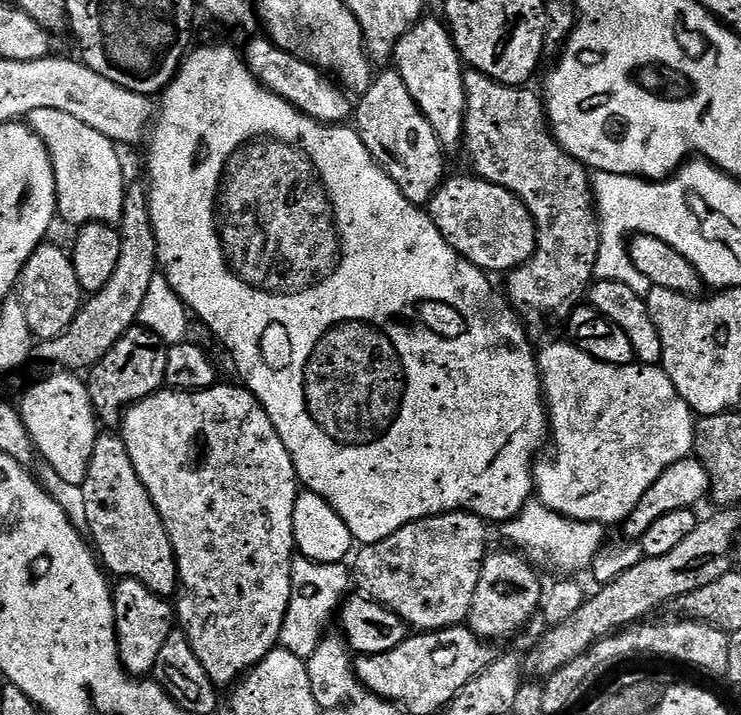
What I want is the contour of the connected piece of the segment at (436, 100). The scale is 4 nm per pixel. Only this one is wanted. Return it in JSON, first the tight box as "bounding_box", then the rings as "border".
{"bounding_box":[394,19,468,150],"border":[[[421,19],[401,37],[396,46],[394,64],[443,147],[450,150],[456,143],[459,145],[464,135],[468,107],[468,95],[464,91],[466,68],[448,24],[443,19]]]}

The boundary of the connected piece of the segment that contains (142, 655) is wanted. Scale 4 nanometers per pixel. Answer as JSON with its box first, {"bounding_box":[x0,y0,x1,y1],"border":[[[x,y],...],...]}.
{"bounding_box":[114,579,176,678],"border":[[[121,579],[114,588],[116,602],[116,637],[120,641],[120,663],[133,678],[144,678],[155,673],[162,650],[173,639],[172,623],[176,616],[165,597],[152,592],[141,580]]]}

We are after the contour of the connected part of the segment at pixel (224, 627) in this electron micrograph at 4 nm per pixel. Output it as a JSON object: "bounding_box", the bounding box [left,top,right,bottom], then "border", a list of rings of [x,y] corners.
{"bounding_box":[126,383,302,686],"border":[[[217,383],[198,392],[176,390],[172,397],[164,404],[164,409],[157,416],[148,420],[148,425],[140,432],[136,444],[127,445],[126,451],[132,457],[132,464],[136,473],[151,494],[152,501],[164,525],[168,527],[168,535],[172,541],[172,549],[178,561],[178,576],[186,587],[192,591],[192,604],[196,613],[188,624],[186,639],[192,645],[198,662],[206,670],[206,674],[217,686],[232,684],[240,675],[251,673],[253,669],[264,663],[264,659],[271,656],[274,649],[281,643],[284,635],[284,624],[288,618],[288,608],[292,605],[294,583],[292,584],[292,555],[297,555],[296,531],[294,530],[294,514],[296,500],[300,497],[302,485],[296,475],[296,467],[292,455],[286,450],[274,422],[270,422],[264,405],[243,387],[235,388],[232,384]]]}

